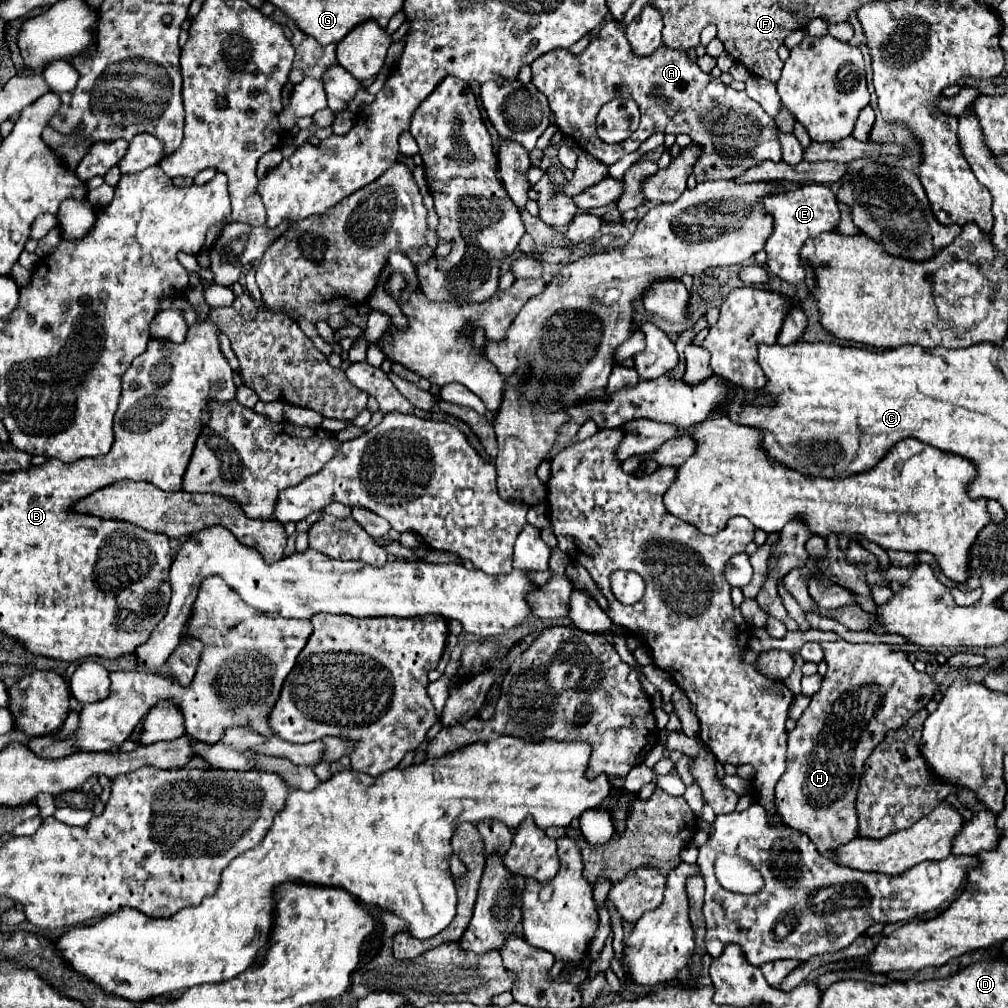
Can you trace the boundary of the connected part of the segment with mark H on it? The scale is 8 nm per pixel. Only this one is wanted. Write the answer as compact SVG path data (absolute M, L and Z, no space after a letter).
M815 628L803 632L803 640L815 640L823 646L829 670L823 676L823 688L811 696L795 730L789 732L787 770L775 784L775 808L787 826L807 834L819 854L833 860L839 846L859 836L855 800L869 754L889 730L903 728L913 714L925 708L939 692L939 684L933 680L933 674L917 672L907 660L907 654L889 644L849 644L835 632L821 632Z

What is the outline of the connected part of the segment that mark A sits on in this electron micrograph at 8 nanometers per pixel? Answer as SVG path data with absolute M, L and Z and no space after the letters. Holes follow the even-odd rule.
M607 22L581 54L553 50L537 58L531 70L533 84L547 96L559 130L607 166L635 152L655 132L687 134L701 148L693 166L697 182L731 180L765 160L781 160L779 130L755 100L745 92L735 92L731 86L725 86L721 78L703 72L683 50L661 44L653 54L637 56L625 38L625 30L617 22ZM615 98L631 98L641 108L639 132L625 140L625 144L605 144L595 132L595 116L603 104Z

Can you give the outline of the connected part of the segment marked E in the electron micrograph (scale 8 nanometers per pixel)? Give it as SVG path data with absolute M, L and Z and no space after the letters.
M801 184L795 190L789 190L777 196L767 196L761 202L763 202L763 208L773 214L773 220L775 220L773 234L769 236L765 244L767 270L785 282L803 284L805 270L799 264L799 248L809 236L835 230L835 226L839 224L839 208L837 208L835 194L821 184Z

